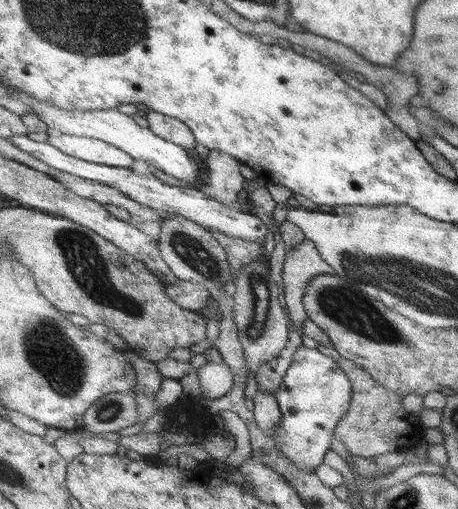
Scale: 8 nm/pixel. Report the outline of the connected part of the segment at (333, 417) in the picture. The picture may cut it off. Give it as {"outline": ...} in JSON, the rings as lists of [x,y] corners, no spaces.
{"outline":[[[306,345],[296,353],[277,395],[285,419],[274,436],[295,465],[316,472],[324,462],[326,454],[332,450],[332,440],[338,435],[338,425],[350,410],[353,392],[347,370],[334,358]]]}

